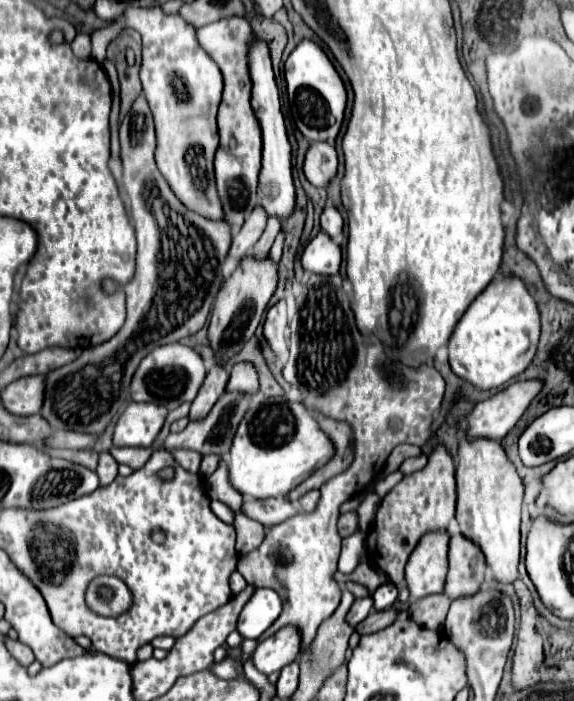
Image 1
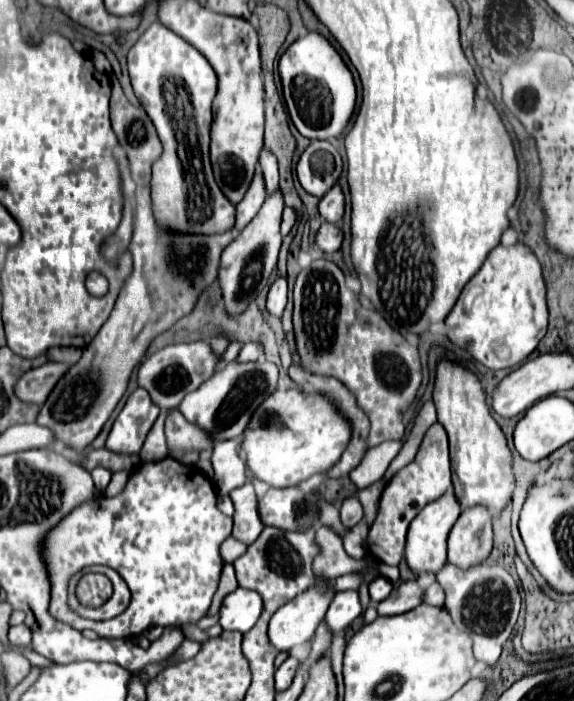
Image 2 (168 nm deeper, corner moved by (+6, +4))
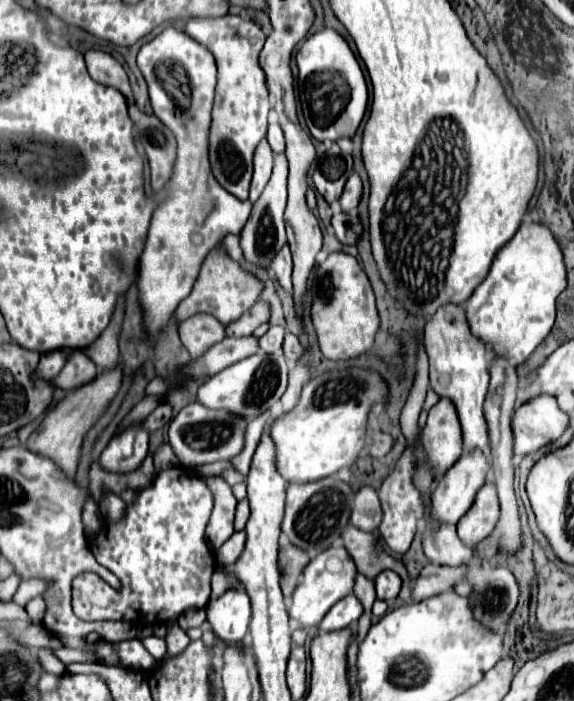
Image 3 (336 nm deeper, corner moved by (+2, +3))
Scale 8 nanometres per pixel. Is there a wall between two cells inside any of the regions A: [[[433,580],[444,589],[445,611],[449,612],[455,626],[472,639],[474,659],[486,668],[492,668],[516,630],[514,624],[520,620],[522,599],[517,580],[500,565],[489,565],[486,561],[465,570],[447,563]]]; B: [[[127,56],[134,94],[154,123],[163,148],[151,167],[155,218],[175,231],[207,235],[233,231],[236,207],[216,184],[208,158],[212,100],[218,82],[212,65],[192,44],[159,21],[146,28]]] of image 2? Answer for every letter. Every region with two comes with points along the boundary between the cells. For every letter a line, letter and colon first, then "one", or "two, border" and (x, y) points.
A: one
B: one

